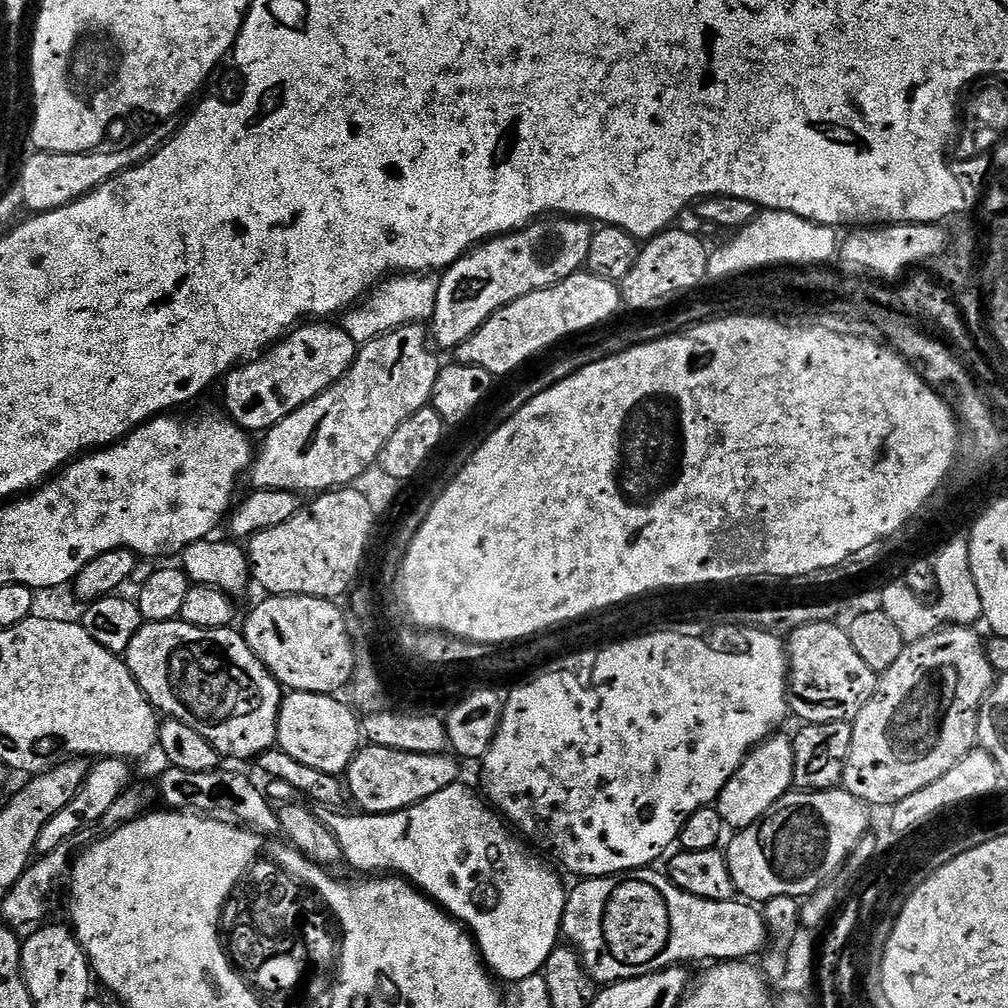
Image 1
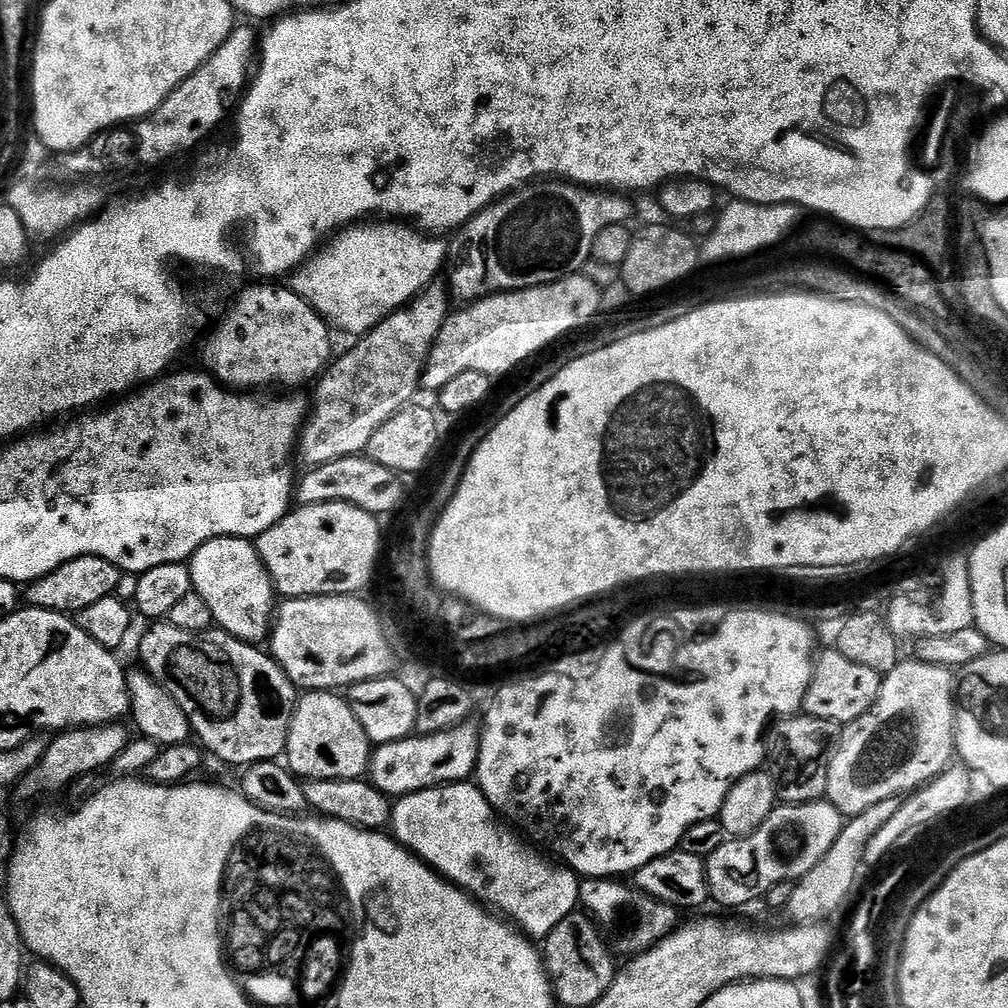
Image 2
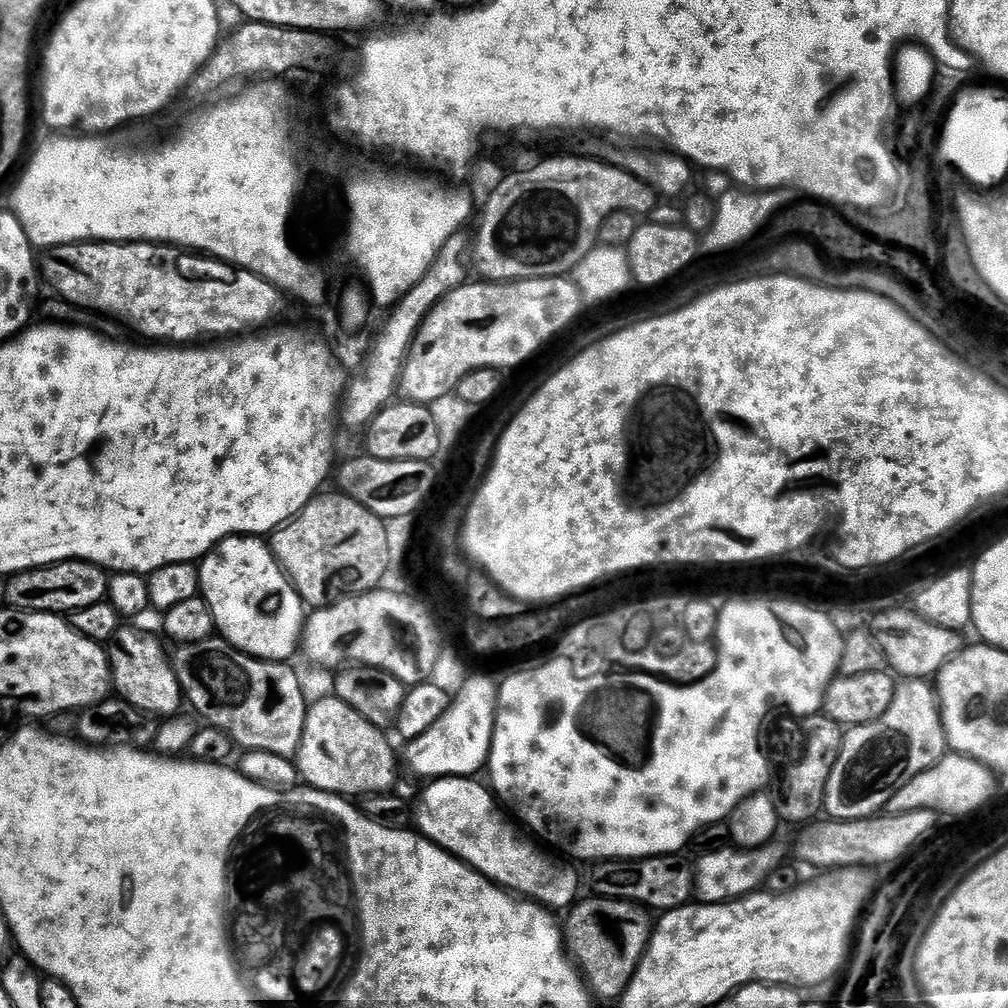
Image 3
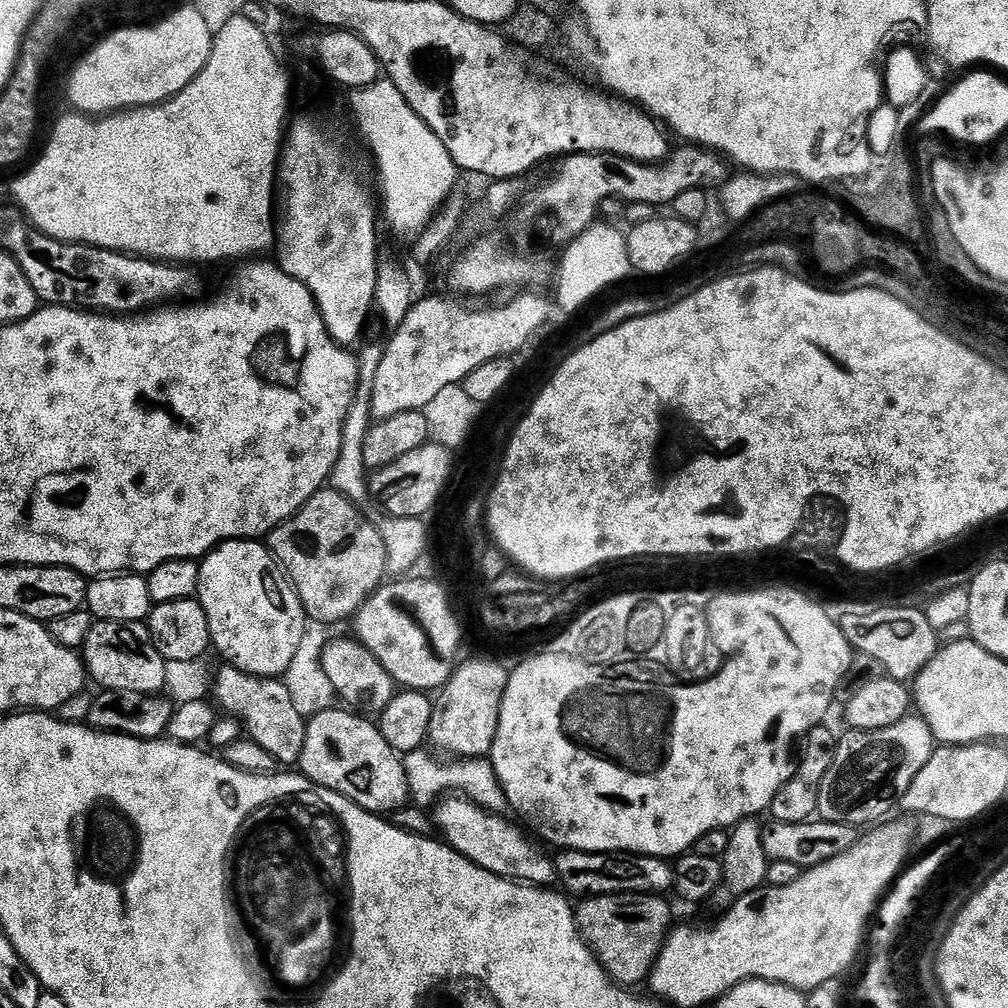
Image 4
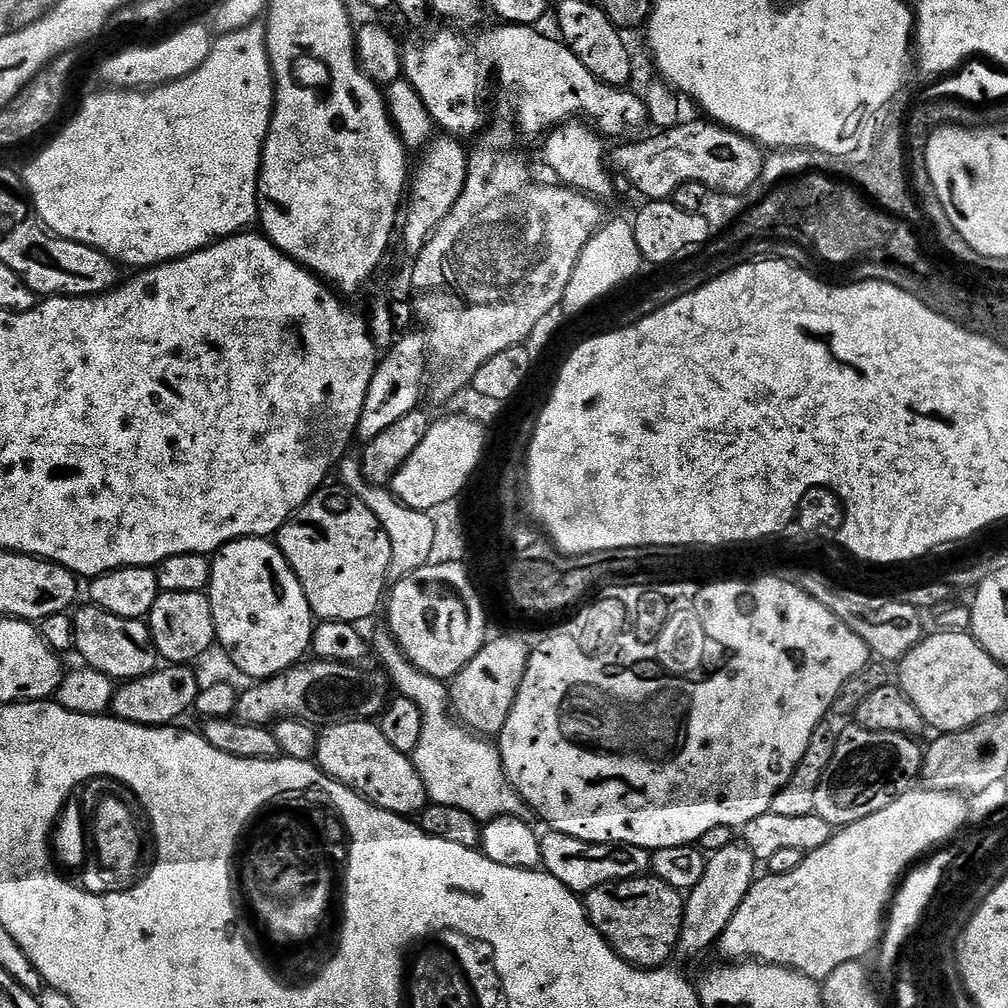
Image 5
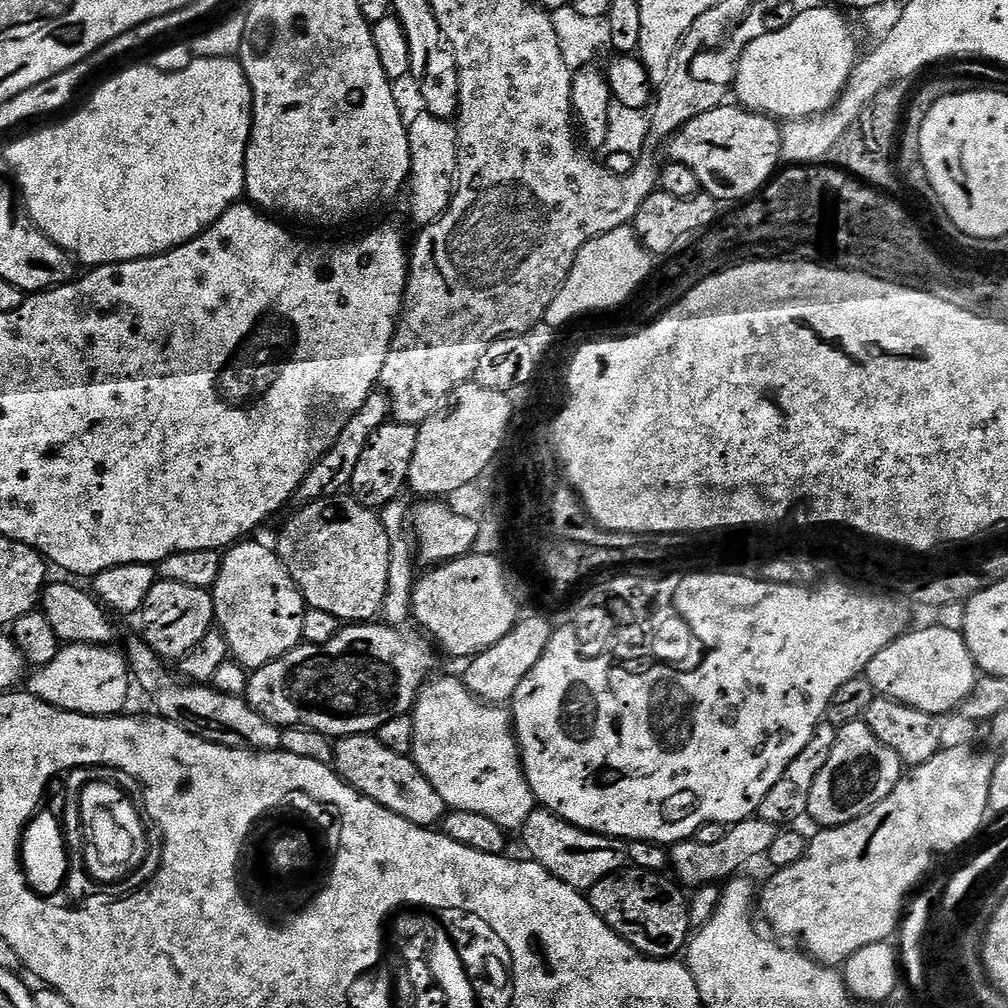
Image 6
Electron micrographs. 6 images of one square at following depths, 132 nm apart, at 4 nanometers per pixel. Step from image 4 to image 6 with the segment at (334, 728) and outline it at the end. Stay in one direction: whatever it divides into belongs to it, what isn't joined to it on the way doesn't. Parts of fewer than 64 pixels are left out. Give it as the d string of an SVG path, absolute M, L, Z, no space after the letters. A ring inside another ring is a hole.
M379 735L339 737L332 749L332 764L336 773L354 790L358 790L366 798L378 802L386 810L406 818L411 824L418 824L421 828L432 828L443 821L446 805L442 802L442 794L438 794L438 790L434 790L434 786L430 786L430 782L418 770L418 766L412 761L411 756L394 754L394 750L386 750L386 746L382 746Z

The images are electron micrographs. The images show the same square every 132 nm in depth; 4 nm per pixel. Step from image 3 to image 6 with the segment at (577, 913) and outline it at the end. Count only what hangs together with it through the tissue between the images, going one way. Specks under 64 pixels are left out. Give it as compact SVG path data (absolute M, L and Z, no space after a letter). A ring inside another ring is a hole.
M628 866L602 878L602 882L587 889L586 895L602 922L606 922L606 926L610 926L610 930L618 933L630 947L640 951L641 956L667 960L679 957L676 955L685 951L694 925L689 897L675 879Z

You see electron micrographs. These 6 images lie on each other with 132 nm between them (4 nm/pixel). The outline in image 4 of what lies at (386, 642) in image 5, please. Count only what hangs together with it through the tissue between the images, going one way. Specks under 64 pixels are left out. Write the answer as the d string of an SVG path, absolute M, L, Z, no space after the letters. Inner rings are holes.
M431 751L405 752L402 759L411 803L417 808L431 809L441 794L452 793L469 796L487 812L504 814L509 811L508 799L498 782L498 774L488 758L456 758L452 764L443 764ZM429 752L429 753L428 753ZM432 756L433 757L432 757ZM440 792L440 793L439 793Z

